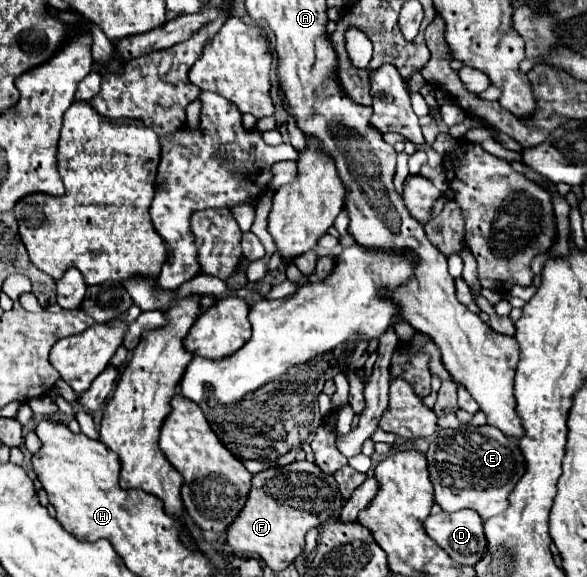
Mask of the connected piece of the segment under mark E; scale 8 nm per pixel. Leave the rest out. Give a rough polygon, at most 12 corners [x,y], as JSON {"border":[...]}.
{"border":[[492,426],[438,430],[426,452],[444,512],[484,520],[526,472]]}

